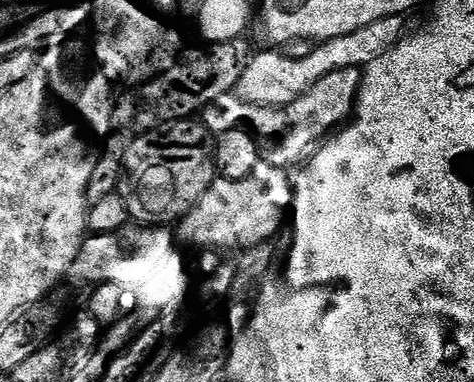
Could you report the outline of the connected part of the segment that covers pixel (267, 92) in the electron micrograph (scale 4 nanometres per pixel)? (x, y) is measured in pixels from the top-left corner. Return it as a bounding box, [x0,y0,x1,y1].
[235,16,406,106]

